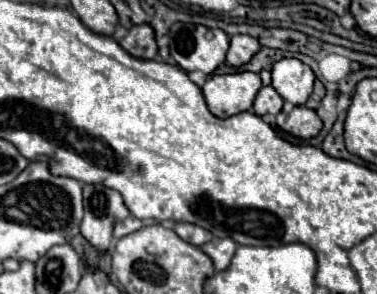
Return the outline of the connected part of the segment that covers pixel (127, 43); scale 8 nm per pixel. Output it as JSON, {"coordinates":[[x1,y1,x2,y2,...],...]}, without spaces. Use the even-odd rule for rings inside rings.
{"coordinates":[[147,24,133,26,125,38,119,40,121,48,127,50,131,56,141,58,141,60,155,60,157,56,157,44,153,30]]}

